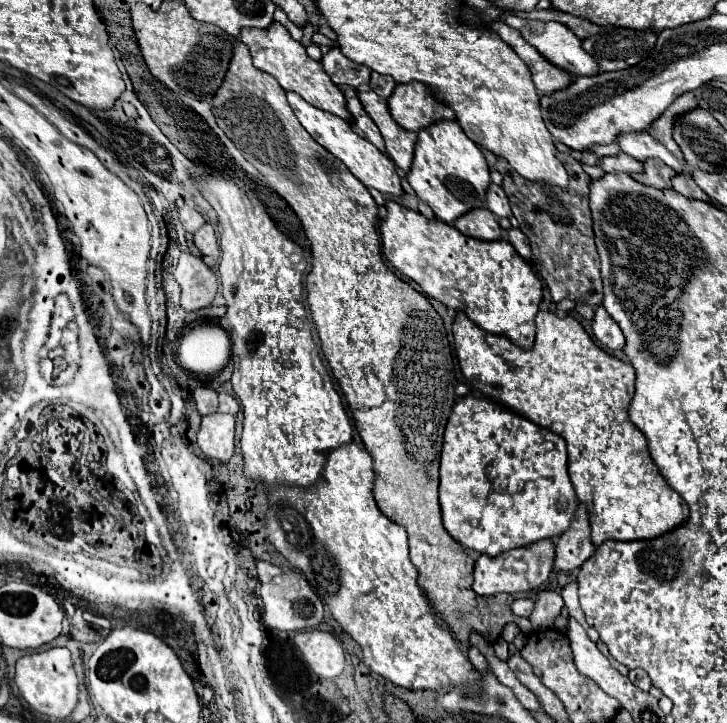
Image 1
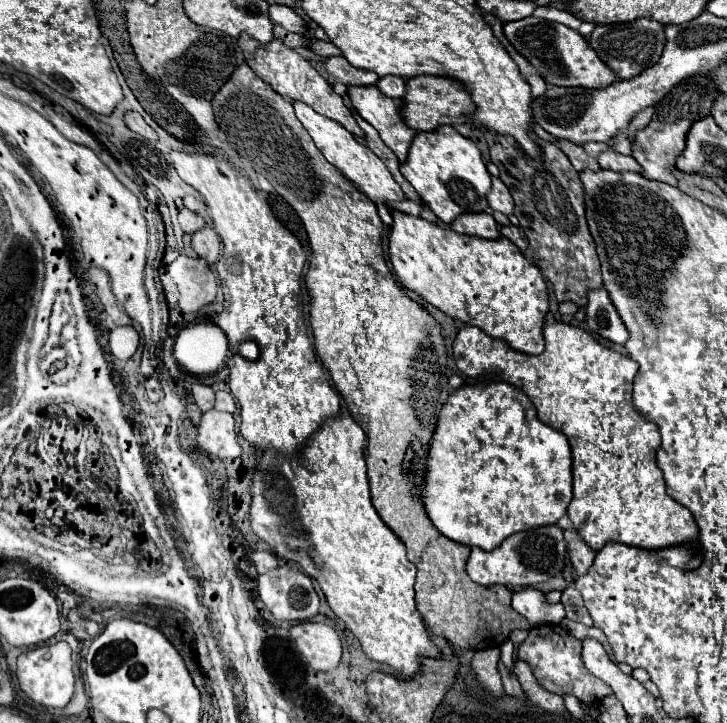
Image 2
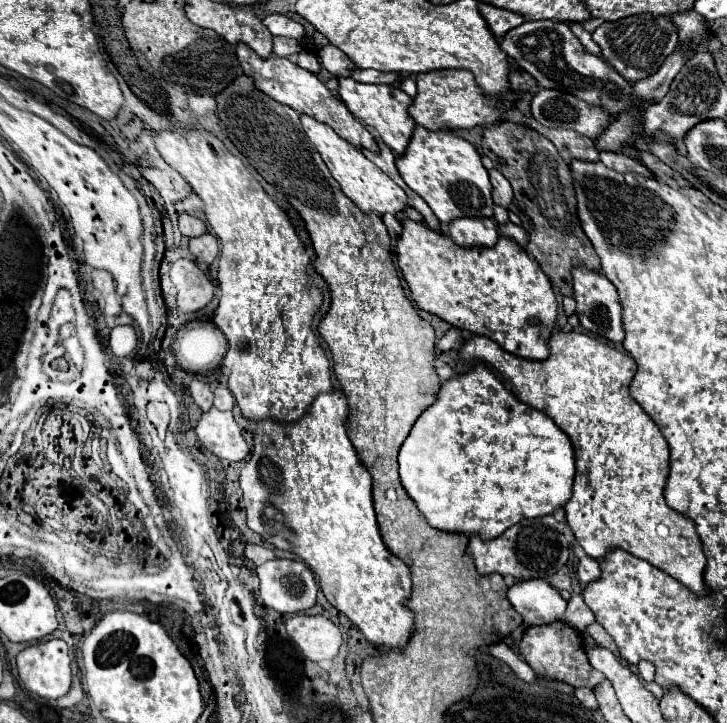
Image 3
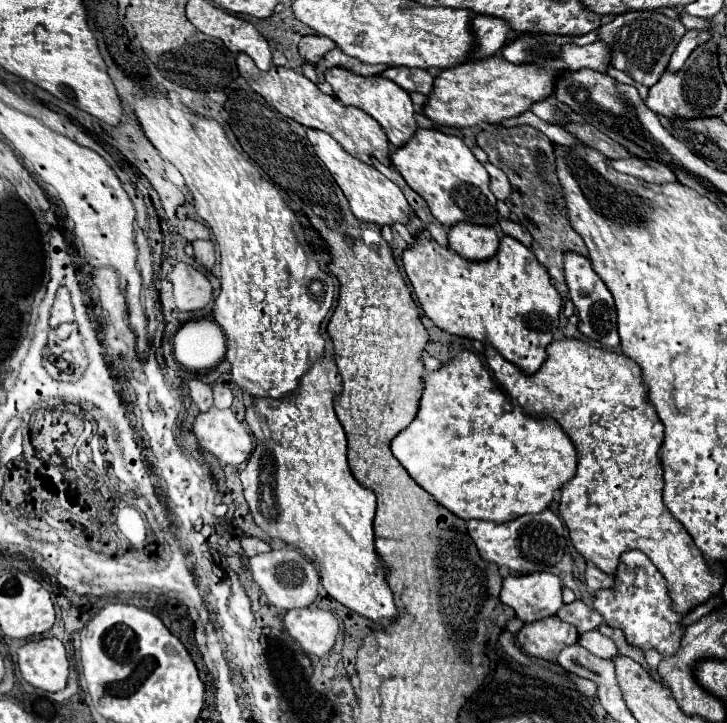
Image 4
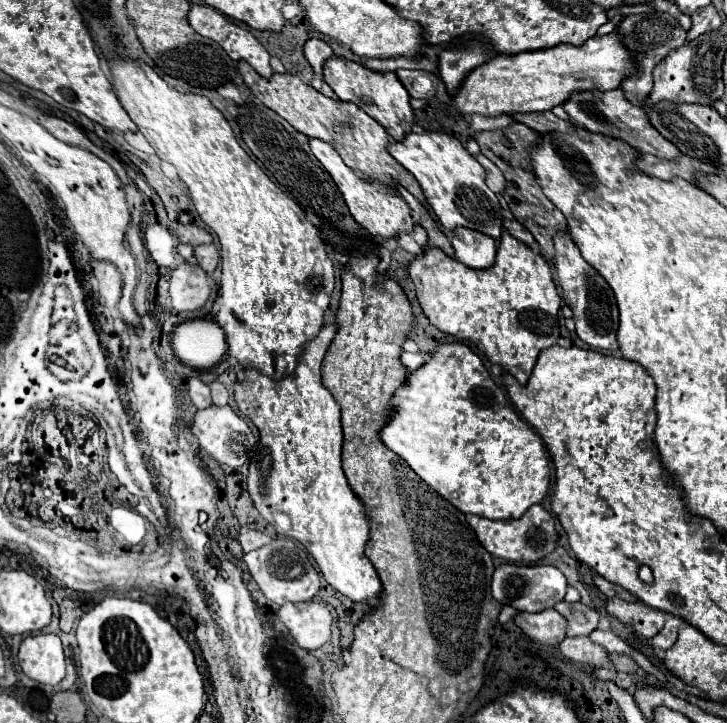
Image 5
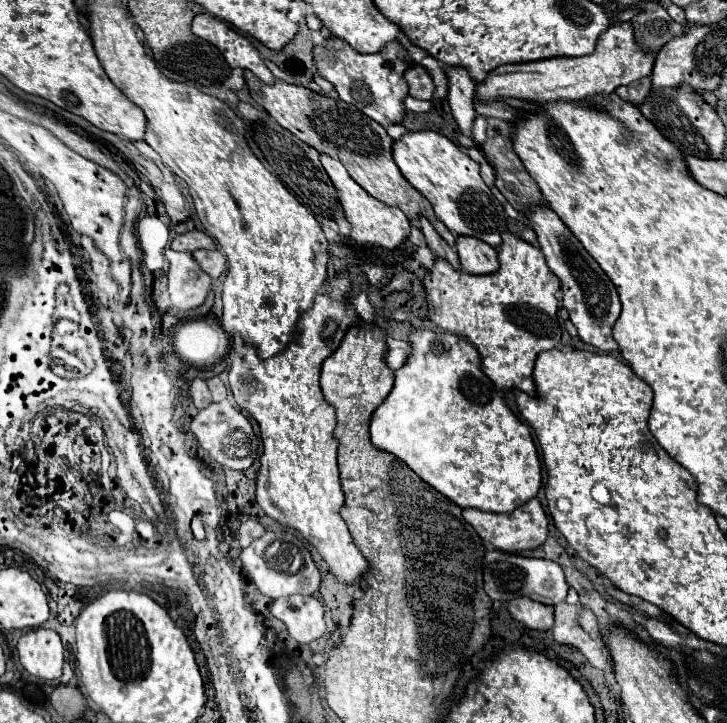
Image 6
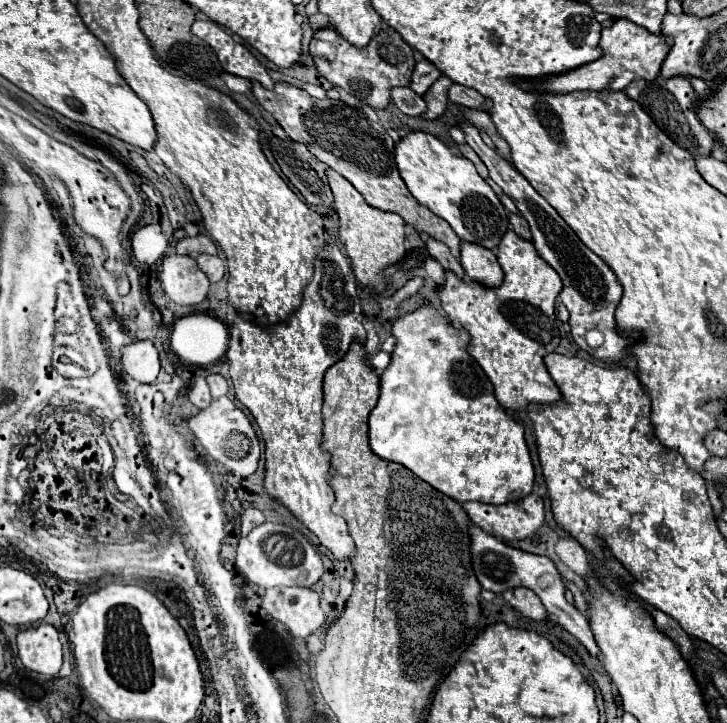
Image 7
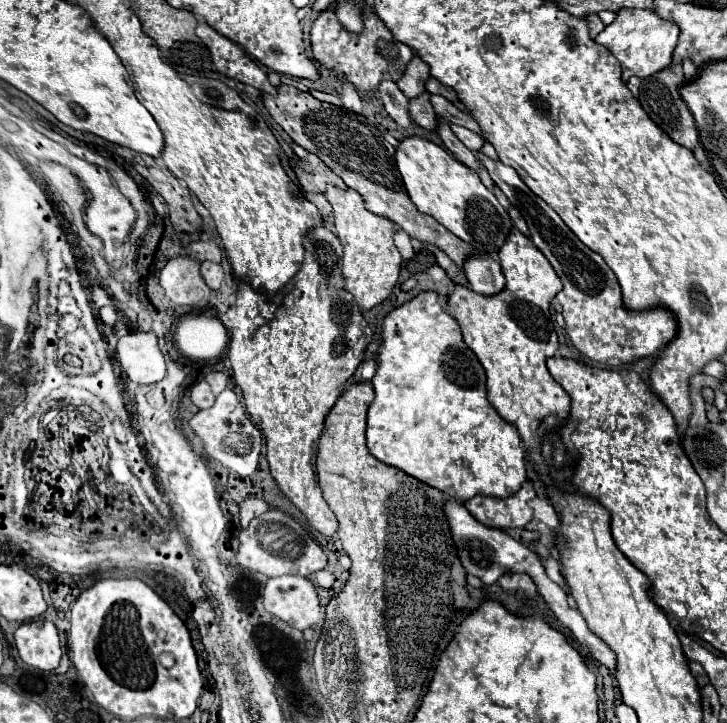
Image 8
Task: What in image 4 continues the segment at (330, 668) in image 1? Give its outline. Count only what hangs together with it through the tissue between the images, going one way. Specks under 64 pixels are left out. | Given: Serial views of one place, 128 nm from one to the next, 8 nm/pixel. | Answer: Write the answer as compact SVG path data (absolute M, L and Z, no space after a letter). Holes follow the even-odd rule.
M320 608L288 610L284 616L284 626L304 652L318 658L330 654L340 630L336 616L330 610Z

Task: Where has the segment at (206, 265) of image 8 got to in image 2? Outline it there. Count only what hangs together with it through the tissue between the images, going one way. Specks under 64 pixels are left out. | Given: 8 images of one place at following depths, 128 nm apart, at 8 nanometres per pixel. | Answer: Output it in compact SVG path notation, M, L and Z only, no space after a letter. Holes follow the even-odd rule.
M204 226L202 230L192 234L192 248L208 264L214 264L218 262L218 254L220 254L220 238L210 226Z

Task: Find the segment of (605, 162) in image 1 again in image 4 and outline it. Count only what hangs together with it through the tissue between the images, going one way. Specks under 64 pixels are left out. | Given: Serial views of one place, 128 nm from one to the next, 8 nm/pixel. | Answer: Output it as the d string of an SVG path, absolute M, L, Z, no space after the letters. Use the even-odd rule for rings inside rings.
M630 158L630 160L610 160L610 166L618 172L632 174L632 176L642 178L646 182L656 182L656 184L676 182L676 176L672 174L672 170L666 168L664 164L658 164L658 162L646 162L644 164L636 158Z

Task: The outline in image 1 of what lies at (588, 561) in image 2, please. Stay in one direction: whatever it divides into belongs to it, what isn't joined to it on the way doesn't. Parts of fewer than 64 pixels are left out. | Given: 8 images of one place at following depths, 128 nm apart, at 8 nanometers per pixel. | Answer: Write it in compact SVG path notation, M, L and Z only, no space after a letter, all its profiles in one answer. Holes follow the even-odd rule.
M586 504L578 506L576 520L568 532L564 532L558 538L556 544L556 558L554 558L554 570L576 570L594 554L596 546L590 538L590 522L588 522L588 510Z

